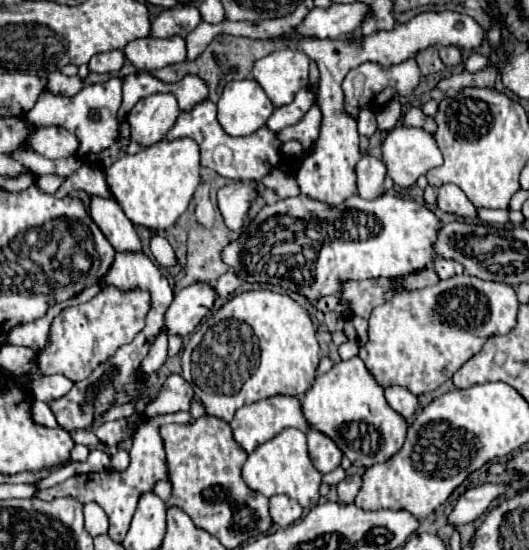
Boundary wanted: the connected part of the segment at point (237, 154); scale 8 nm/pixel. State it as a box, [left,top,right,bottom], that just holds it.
[166,101,282,179]

